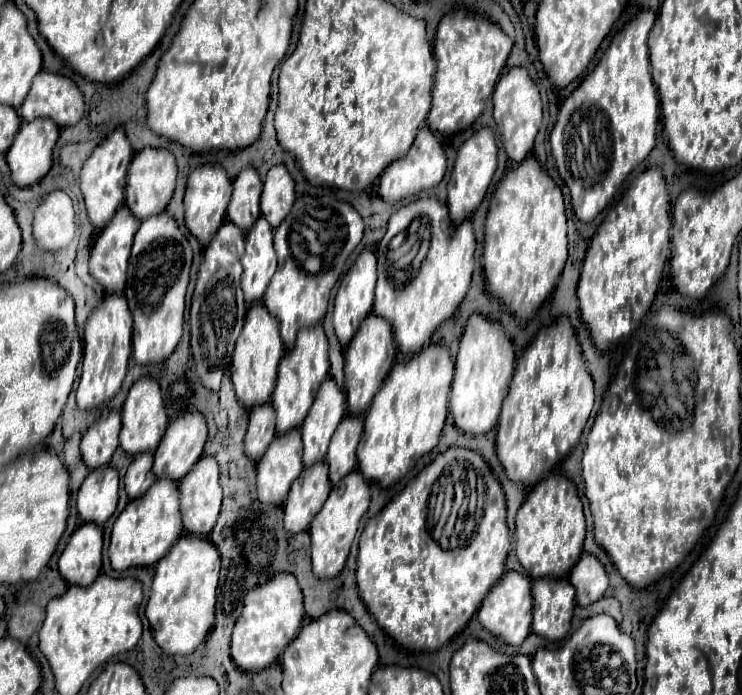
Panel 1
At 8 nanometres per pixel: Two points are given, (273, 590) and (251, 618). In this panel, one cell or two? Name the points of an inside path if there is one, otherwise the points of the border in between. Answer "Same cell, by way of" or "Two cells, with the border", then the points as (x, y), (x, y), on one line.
Same cell, by way of (284, 600), (261, 624)

